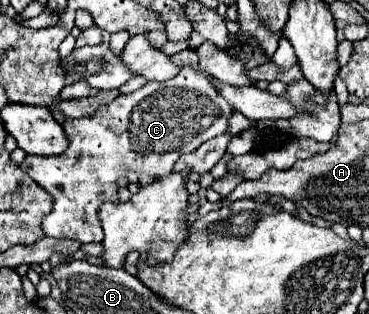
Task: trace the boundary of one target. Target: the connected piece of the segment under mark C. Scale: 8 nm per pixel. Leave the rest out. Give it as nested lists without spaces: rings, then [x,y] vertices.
[[[182,67],[176,77],[164,83],[146,83],[130,95],[118,95],[112,103],[102,105],[94,117],[66,117],[62,127],[70,141],[68,149],[56,156],[26,155],[20,163],[22,171],[54,199],[50,215],[42,221],[44,233],[78,243],[102,242],[99,207],[106,201],[118,201],[118,179],[126,171],[146,173],[152,179],[168,175],[180,155],[226,133],[232,113],[234,109],[222,99],[200,67]]]

